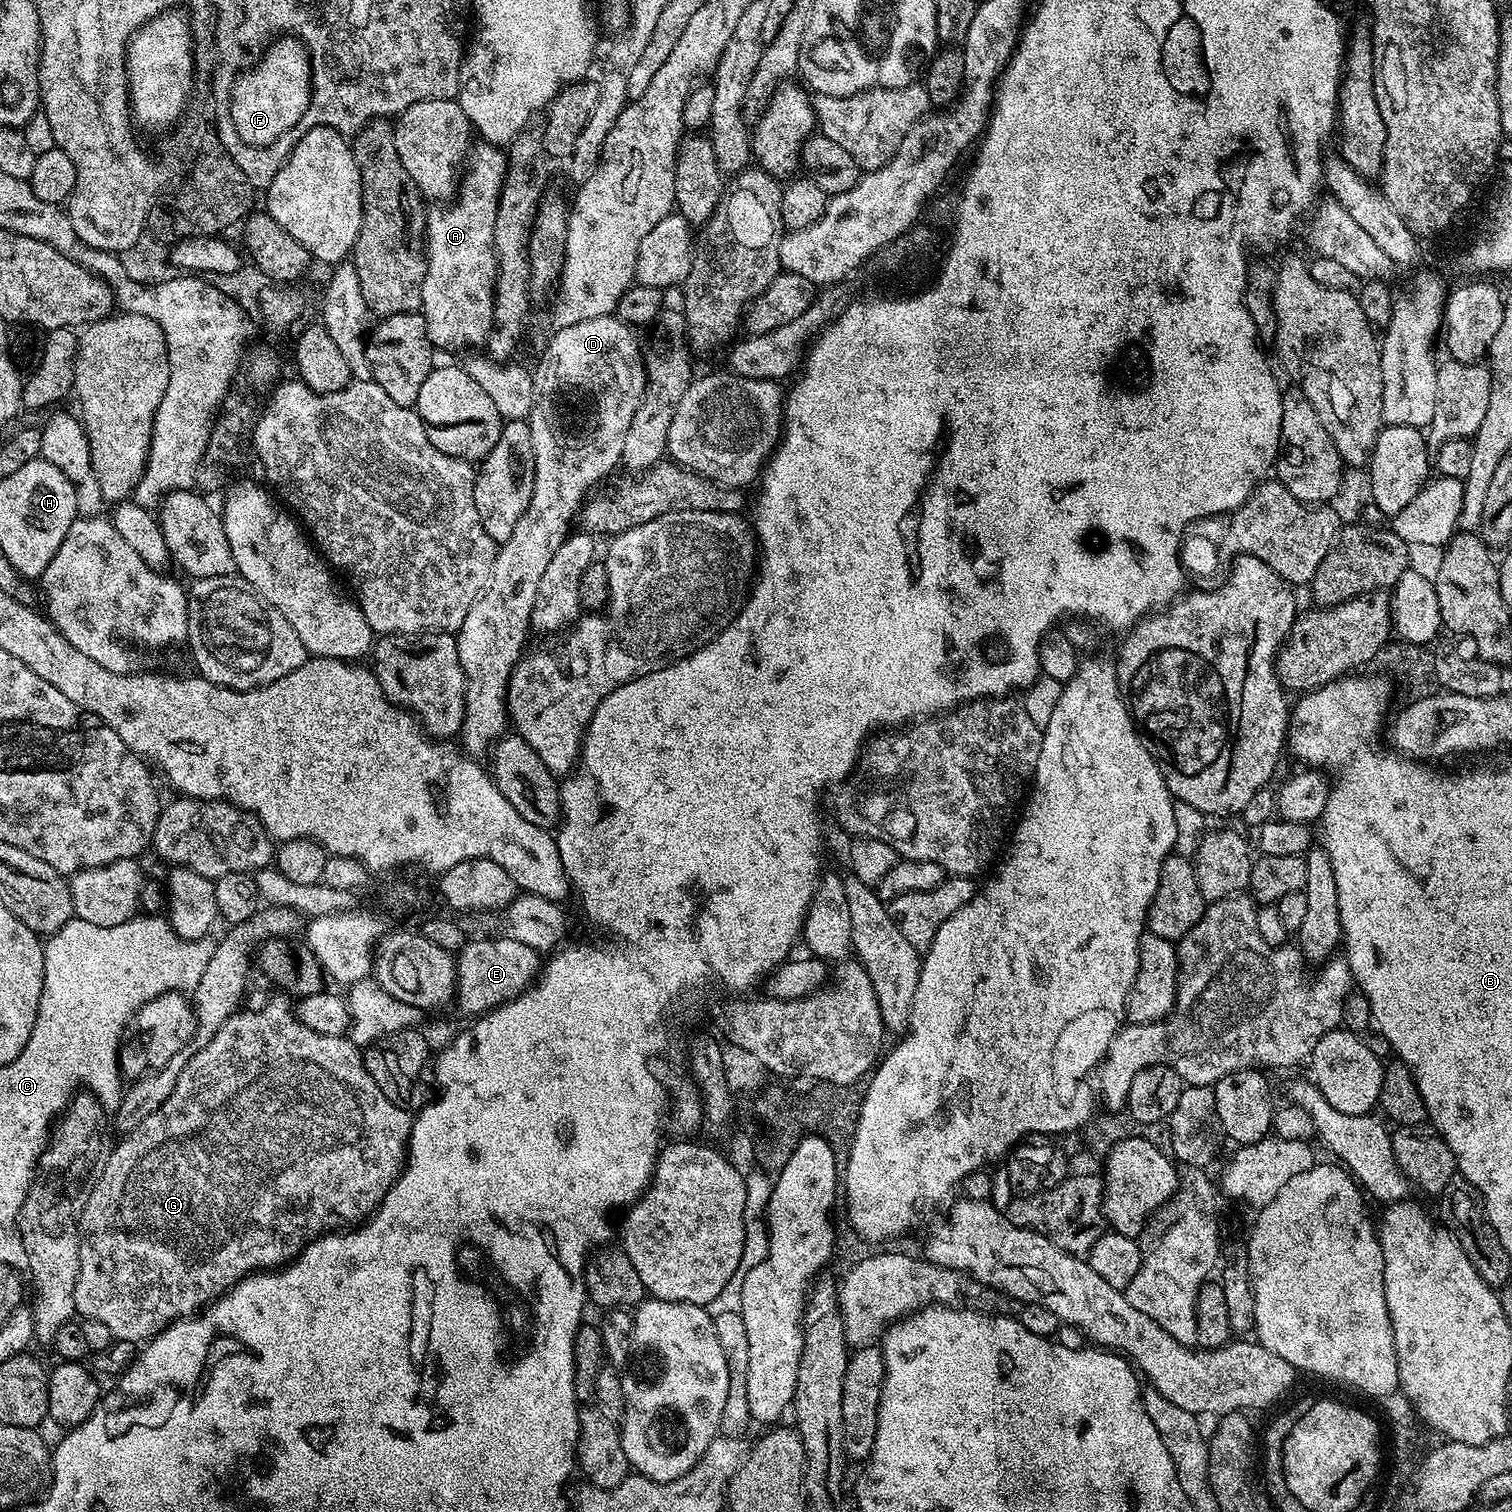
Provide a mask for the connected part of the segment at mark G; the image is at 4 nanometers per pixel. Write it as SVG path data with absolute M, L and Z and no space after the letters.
M276 995L280 996L274 997L269 1004L262 1005L257 1012L244 1012L244 1010L240 1010L231 1016L221 1026L221 1029L214 1034L214 1038L210 1038L210 1042L207 1042L205 1048L197 1050L193 1054L193 1057L190 1058L189 1064L182 1070L182 1074L170 1094L170 1098L166 1098L166 1102L162 1102L162 1106L158 1106L158 1110L154 1110L154 1114L150 1114L150 1118L146 1118L146 1122L142 1122L135 1130L127 1133L121 1139L124 1141L113 1152L111 1149L107 1153L104 1161L104 1170L96 1179L96 1185L92 1187L90 1198L86 1202L86 1206L82 1210L78 1221L80 1226L80 1269L78 1270L78 1282L74 1286L74 1302L76 1303L77 1313L84 1320L102 1322L102 1326L107 1326L116 1340L147 1342L153 1336L157 1336L163 1328L168 1328L171 1324L175 1324L177 1320L197 1315L201 1310L207 1308L213 1300L219 1300L229 1288L234 1287L244 1277L265 1270L276 1270L295 1260L306 1245L311 1244L318 1237L325 1235L329 1230L348 1230L353 1226L359 1225L361 1221L371 1216L380 1207L380 1204L384 1201L384 1195L387 1194L392 1188L393 1182L400 1176L400 1169L406 1163L406 1149L408 1146L408 1135L412 1133L413 1113L407 1108L400 1108L394 1102L390 1102L390 1098L386 1098L386 1094L382 1094L382 1090L378 1090L374 1078L370 1078L370 1074L364 1066L364 1057L361 1049L356 1047L347 1035L327 1036L326 1034L318 1034L314 1030L302 1026L302 1022L296 1017L293 1001L287 995Z

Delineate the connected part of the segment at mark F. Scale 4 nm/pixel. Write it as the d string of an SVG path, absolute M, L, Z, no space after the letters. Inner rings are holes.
M284 34L273 39L261 53L257 62L233 81L232 93L229 96L229 123L235 128L235 133L247 145L259 148L270 145L271 142L287 135L296 124L303 121L312 96L312 64L308 49L296 37Z

